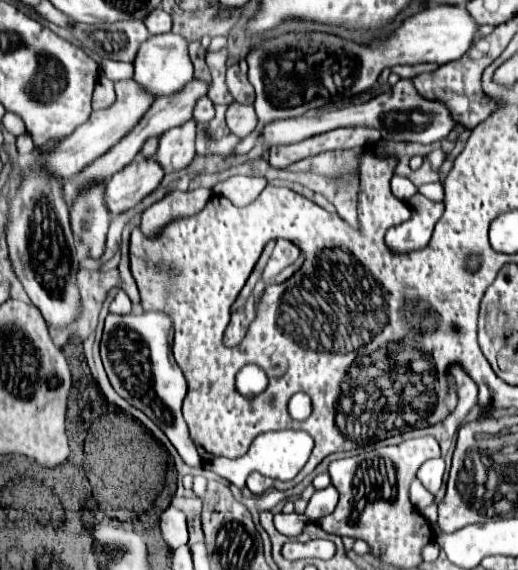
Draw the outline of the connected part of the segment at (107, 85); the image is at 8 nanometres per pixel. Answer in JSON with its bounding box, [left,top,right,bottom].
[92,76,116,110]

